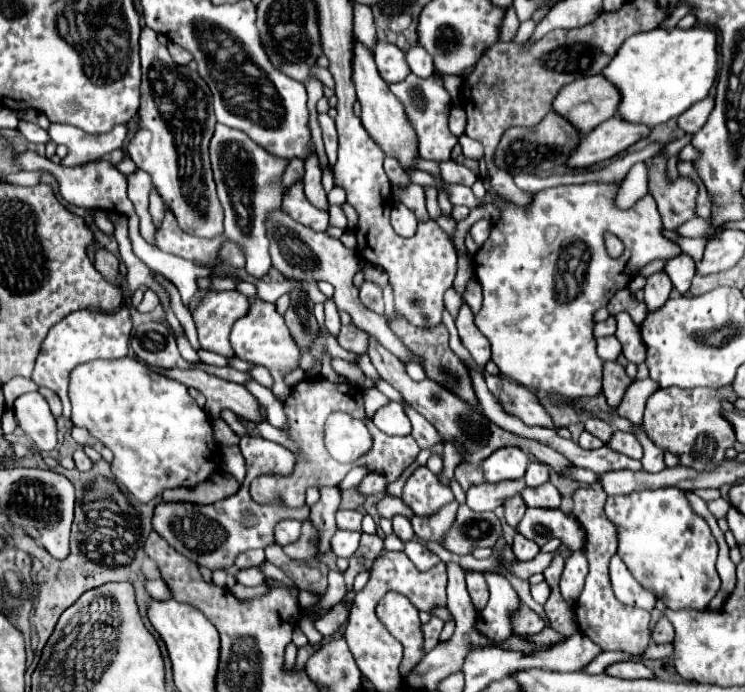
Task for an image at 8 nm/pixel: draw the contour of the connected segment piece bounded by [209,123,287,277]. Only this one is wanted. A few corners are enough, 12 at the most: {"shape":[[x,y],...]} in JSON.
{"shape":[[219,123],[209,151],[225,235],[271,267],[267,213],[287,161]]}

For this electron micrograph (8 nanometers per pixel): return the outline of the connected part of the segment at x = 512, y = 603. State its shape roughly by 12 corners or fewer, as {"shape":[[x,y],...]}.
{"shape":[[485,573],[491,597],[477,613],[483,637],[501,645],[515,635],[521,601],[503,575]]}

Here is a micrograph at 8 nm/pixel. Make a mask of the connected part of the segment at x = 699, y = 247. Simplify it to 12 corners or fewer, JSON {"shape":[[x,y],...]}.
{"shape":[[675,237],[681,247],[695,261],[703,257],[703,239]]}

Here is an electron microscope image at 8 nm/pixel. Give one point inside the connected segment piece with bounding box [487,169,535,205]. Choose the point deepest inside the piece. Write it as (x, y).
(501, 182)

